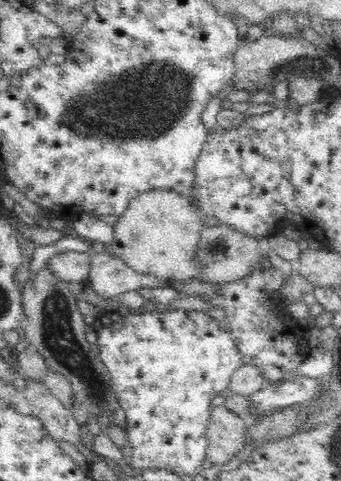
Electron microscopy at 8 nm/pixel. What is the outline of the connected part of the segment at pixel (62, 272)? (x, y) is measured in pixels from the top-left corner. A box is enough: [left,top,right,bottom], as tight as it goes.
[48,252,91,283]

